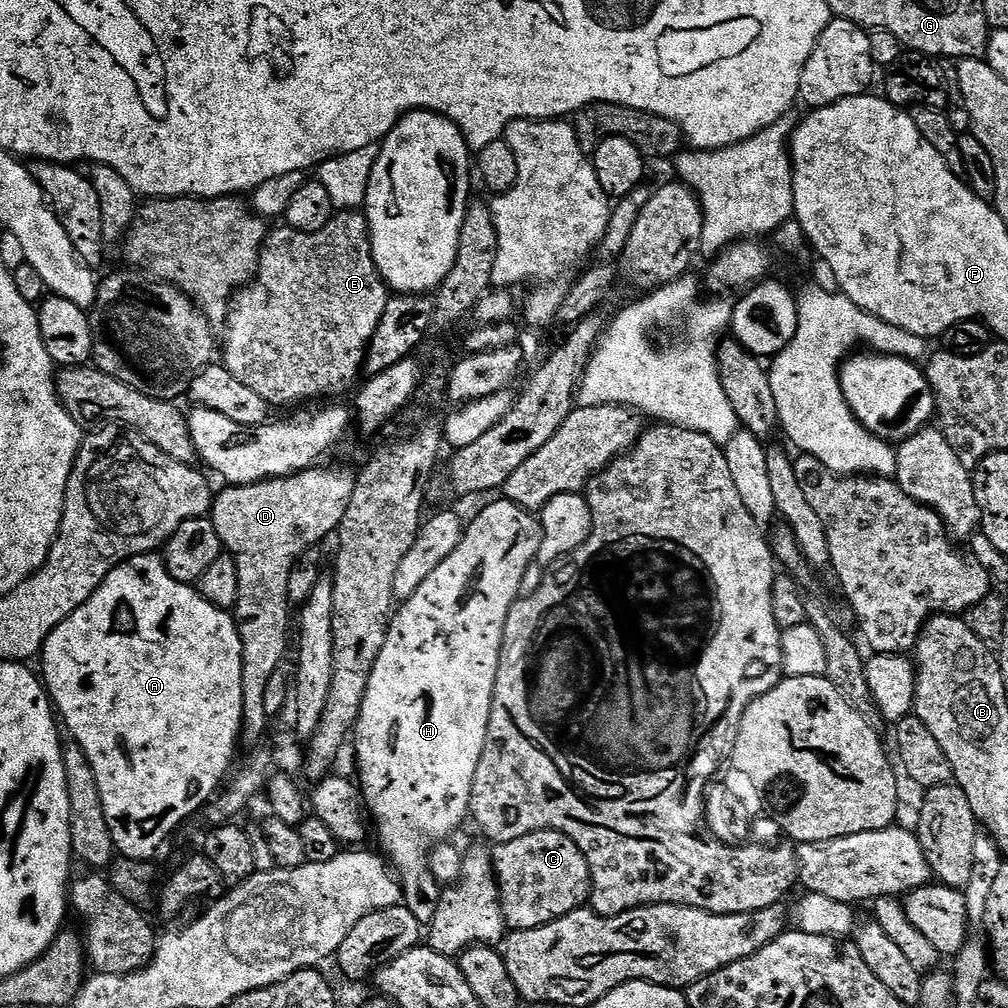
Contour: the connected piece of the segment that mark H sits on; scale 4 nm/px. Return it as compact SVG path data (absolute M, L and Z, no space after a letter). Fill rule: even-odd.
M497 498L493 504L488 504L464 529L462 542L458 542L458 550L414 590L409 600L403 601L395 609L392 622L388 626L386 642L382 646L382 654L374 662L374 670L370 674L370 682L366 686L366 694L362 702L362 710L358 722L354 725L354 744L356 740L356 764L360 767L358 783L364 794L364 803L371 819L374 821L374 832L380 835L380 844L383 855L390 861L391 867L398 873L400 887L402 889L402 904L411 910L414 918L421 922L431 922L434 918L434 910L438 910L438 902L442 885L436 881L430 866L429 857L437 844L447 841L448 836L460 823L470 816L472 806L472 787L474 786L474 774L478 770L478 762L482 758L482 750L486 746L486 730L490 726L490 710L494 698L494 686L498 678L498 666L500 665L500 651L504 645L504 627L506 618L510 614L513 604L520 595L522 586L522 574L526 574L526 566L534 563L538 554L538 546L542 546L542 526L539 515L535 512L527 512L522 506L514 502Z

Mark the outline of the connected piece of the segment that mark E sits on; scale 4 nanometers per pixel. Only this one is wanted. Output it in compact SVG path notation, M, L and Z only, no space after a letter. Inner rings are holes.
M340 210L333 215L326 226L317 232L303 232L287 226L273 227L264 239L264 245L260 251L260 265L256 271L256 277L249 284L237 291L228 310L228 337L222 340L222 363L224 367L238 378L250 390L262 394L262 398L269 406L276 404L300 404L311 396L324 396L327 392L336 392L347 384L355 385L361 379L364 368L364 358L368 355L368 347L374 338L374 330L378 330L378 322L382 322L382 310L386 310L386 302L390 295L390 289L380 276L378 266L374 262L372 253L372 238L368 234L368 218L360 210Z

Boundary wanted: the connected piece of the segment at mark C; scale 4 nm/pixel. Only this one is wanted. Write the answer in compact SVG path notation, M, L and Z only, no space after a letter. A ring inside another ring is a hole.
M531 832L491 849L492 865L496 871L496 884L500 888L500 909L509 929L521 932L534 930L585 907L592 891L592 875L582 850L561 832Z

